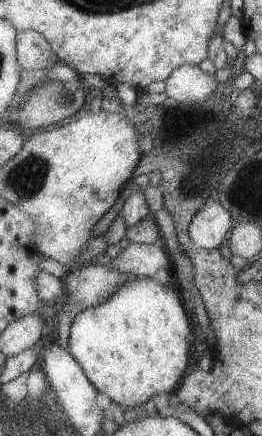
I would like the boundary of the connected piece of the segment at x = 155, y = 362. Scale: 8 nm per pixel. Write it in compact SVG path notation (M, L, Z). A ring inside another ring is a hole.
M131 276L133 280L127 281L124 285L120 286L120 289L107 301L99 306L94 306L84 311L81 311L76 316L76 323L72 324L69 334L69 346L70 353L81 363L85 374L89 377L89 380L98 388L99 392L105 393L112 401L119 403L125 408L139 408L139 406L153 402L160 393L175 392L183 378L187 375L187 366L189 366L189 346L191 346L191 322L189 322L189 316L187 316L187 310L179 298L179 292L173 290L157 280L153 280L151 277L137 277Z

